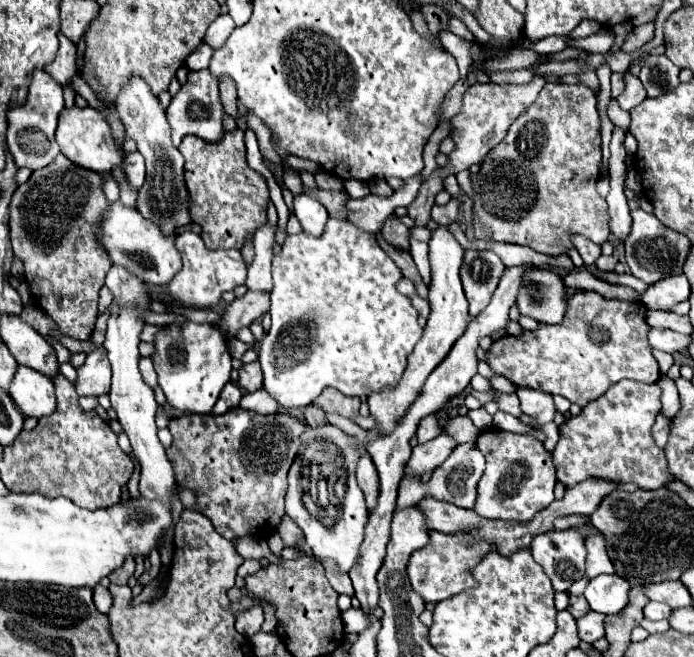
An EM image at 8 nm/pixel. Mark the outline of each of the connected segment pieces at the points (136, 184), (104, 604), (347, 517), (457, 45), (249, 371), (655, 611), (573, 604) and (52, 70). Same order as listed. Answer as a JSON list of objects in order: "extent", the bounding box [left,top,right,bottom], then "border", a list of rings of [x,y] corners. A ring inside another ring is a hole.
[{"extent":[124,152,144,190],"border":[[[130,152],[126,154],[126,164],[124,164],[124,174],[126,174],[126,180],[130,184],[132,190],[140,190],[142,184],[144,184],[144,160],[142,160],[142,154],[140,152]]]},{"extent":[94,586,112,614],"border":[[[94,586],[94,604],[96,608],[102,612],[102,614],[108,614],[110,608],[112,608],[112,594],[108,588],[104,586]]]},{"extent":[286,424,366,574],"border":[[[328,424],[306,430],[302,436],[302,452],[298,452],[288,472],[286,514],[298,522],[306,534],[306,544],[320,560],[334,560],[340,574],[348,574],[360,554],[366,526],[366,500],[356,484],[356,460],[364,452],[364,444],[340,428]]]},{"extent":[438,30,470,78],"border":[[[442,30],[438,34],[438,40],[456,58],[458,68],[460,68],[460,76],[466,78],[468,76],[468,70],[470,70],[470,42],[458,38],[450,30]]]},{"extent":[238,362,264,392],"border":[[[258,362],[252,364],[244,364],[240,368],[240,378],[238,378],[238,386],[244,388],[246,392],[254,392],[258,388],[264,386],[264,376],[262,376],[262,368]]]},{"extent":[644,602,672,620],"border":[[[648,602],[644,608],[644,616],[650,620],[662,620],[662,618],[670,618],[672,608],[668,604],[662,602]]]},{"extent":[568,596,590,618],"border":[[[570,596],[568,612],[570,612],[574,618],[582,618],[584,614],[590,612],[590,606],[586,604],[586,598],[584,598],[584,596]]]},{"extent":[44,34,76,86],"border":[[[60,34],[58,40],[60,40],[58,54],[56,54],[54,62],[44,66],[44,70],[50,76],[54,76],[54,80],[58,80],[62,86],[66,86],[76,72],[76,44],[70,42],[64,34]]]}]

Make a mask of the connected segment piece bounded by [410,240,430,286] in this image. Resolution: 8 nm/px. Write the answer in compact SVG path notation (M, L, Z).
M410 240L412 242L412 258L418 266L418 272L424 280L426 286L430 286L430 264L428 264L428 246L424 242L418 240Z

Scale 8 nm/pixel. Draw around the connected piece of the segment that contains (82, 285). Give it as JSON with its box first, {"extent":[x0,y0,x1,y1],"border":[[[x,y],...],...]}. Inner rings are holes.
{"extent":[10,154,112,340],"border":[[[58,154],[56,160],[52,164],[48,164],[46,168],[40,168],[36,172],[32,172],[32,176],[24,184],[20,184],[16,188],[16,192],[12,196],[12,202],[10,202],[10,240],[12,240],[12,250],[14,250],[14,256],[18,256],[24,262],[24,280],[30,286],[32,300],[36,300],[36,304],[56,322],[56,328],[58,328],[58,332],[62,336],[70,336],[74,340],[88,340],[92,336],[94,324],[96,324],[96,318],[98,318],[98,292],[104,286],[106,272],[112,268],[110,258],[106,256],[106,252],[102,252],[102,246],[98,244],[98,236],[96,236],[98,224],[102,220],[102,212],[106,210],[106,204],[108,204],[108,200],[102,194],[102,174],[96,174],[92,170],[86,170],[86,168],[80,168],[80,166],[72,164],[64,154]]]}

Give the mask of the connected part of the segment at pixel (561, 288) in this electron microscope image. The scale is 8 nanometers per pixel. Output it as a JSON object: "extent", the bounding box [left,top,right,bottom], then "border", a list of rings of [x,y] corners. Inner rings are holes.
{"extent":[516,268,566,324],"border":[[[528,268],[524,276],[534,276],[536,290],[520,286],[516,306],[522,316],[530,316],[544,324],[560,324],[566,314],[566,286],[562,276],[544,268]]]}

